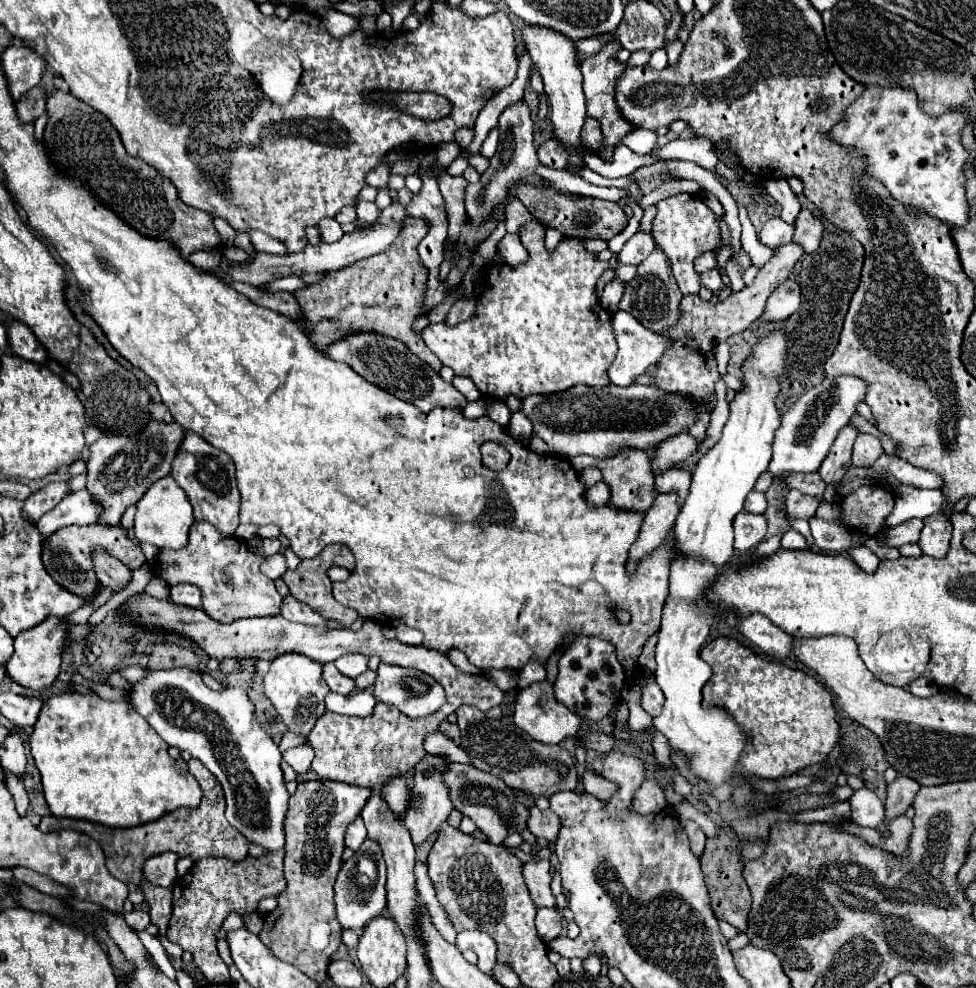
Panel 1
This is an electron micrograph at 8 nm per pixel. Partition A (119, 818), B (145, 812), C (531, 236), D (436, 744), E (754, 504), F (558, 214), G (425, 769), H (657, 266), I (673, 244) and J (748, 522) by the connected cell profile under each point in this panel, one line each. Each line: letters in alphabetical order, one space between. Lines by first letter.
A B
C
D
E
F
G
H
I
J

